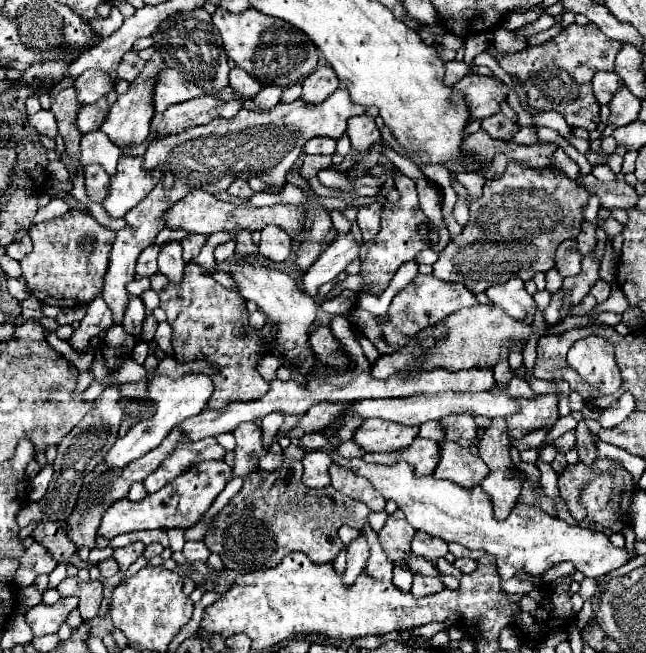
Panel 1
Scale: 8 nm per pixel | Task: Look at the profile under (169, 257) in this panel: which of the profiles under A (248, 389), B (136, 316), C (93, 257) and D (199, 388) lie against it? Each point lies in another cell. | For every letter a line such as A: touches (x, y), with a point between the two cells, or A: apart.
A: touches (182, 277)
B: apart
C: apart
D: apart

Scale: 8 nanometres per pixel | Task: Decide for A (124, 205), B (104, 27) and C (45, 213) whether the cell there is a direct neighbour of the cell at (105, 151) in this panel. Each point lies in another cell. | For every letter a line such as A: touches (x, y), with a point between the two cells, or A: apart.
A: touches (116, 167)
B: apart
C: apart

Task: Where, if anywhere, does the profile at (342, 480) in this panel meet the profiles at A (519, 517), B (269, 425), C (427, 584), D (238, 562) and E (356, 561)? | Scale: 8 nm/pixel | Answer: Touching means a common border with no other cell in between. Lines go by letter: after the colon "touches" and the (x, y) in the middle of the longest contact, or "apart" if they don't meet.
A: touches (363, 477)
B: apart
C: apart
D: touches (351, 498)
E: apart

